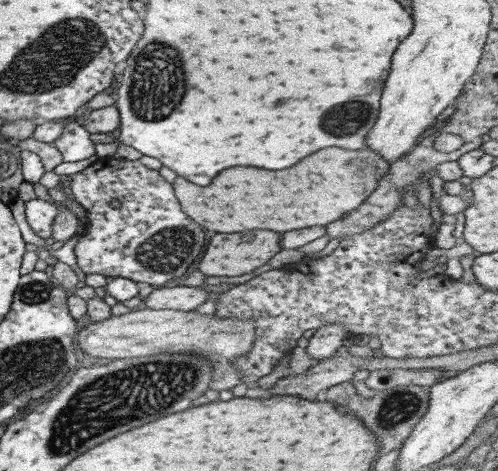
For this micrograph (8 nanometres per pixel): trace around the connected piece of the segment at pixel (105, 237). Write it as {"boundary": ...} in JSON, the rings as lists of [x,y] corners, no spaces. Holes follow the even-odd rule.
{"boundary":[[[97,157],[94,163],[70,178],[72,196],[87,213],[87,224],[73,249],[75,264],[83,274],[103,274],[108,279],[121,277],[164,286],[169,281],[177,282],[201,252],[205,244],[201,228],[179,210],[172,184],[166,182],[157,170],[149,170],[139,161]],[[115,200],[121,203],[119,208],[111,208],[110,201]]]}

